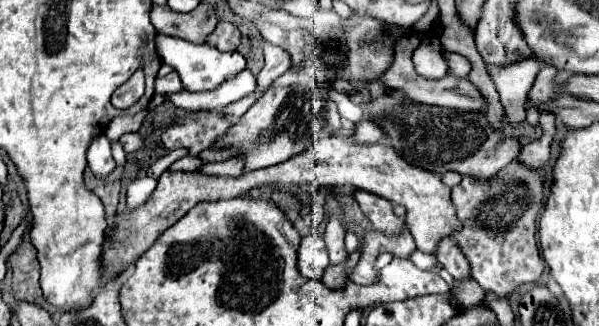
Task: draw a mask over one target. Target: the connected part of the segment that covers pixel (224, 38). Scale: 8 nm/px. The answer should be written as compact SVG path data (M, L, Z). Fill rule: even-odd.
M221 19L205 43L215 49L221 49L221 51L235 51L241 43L241 31L233 23Z

